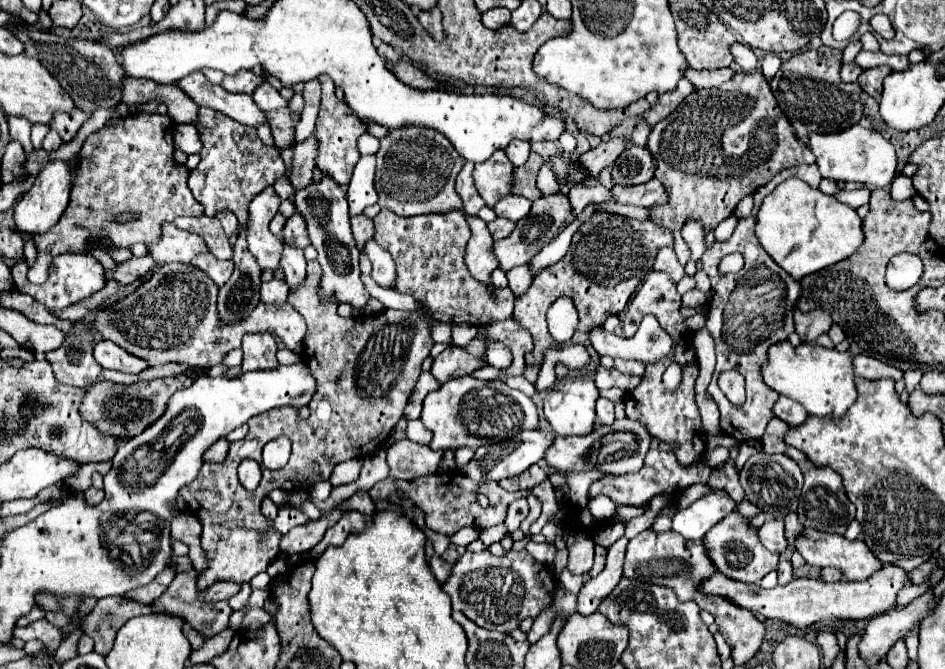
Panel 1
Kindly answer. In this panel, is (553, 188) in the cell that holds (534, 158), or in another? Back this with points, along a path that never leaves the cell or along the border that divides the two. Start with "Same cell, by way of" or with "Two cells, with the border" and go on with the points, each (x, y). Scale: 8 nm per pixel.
Two cells, with the border (542, 196), (541, 190), (539, 190), (539, 188), (537, 187), (537, 176), (540, 169), (542, 168), (542, 165), (545, 162)

